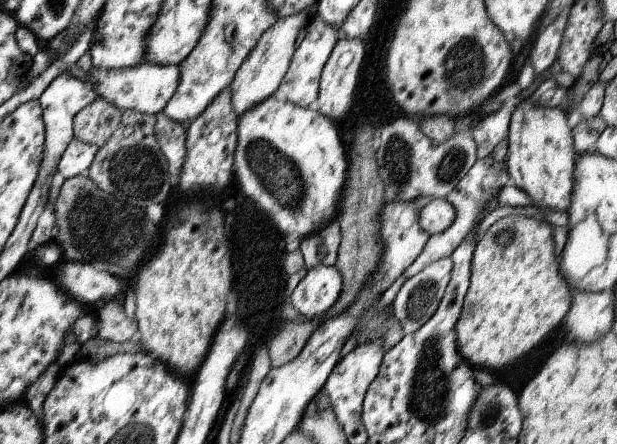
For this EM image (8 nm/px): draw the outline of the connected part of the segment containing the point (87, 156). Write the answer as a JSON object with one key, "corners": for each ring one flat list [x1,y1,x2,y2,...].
{"corners":[[75,138,71,139,66,147,67,150,61,157,58,172,67,180,80,175,83,170,91,166,98,148]]}

